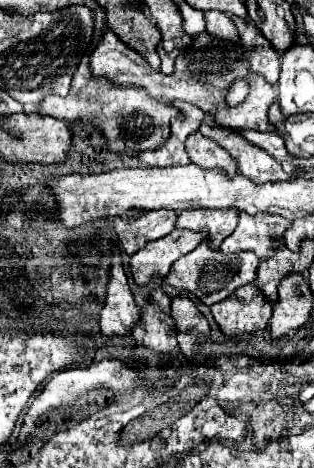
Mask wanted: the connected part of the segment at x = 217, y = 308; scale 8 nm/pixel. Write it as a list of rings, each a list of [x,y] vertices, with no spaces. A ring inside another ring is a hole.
[[[254,283],[238,287],[230,297],[214,303],[210,309],[228,337],[262,331],[268,327],[272,317],[272,303],[268,303],[264,293],[260,293],[260,287]]]

